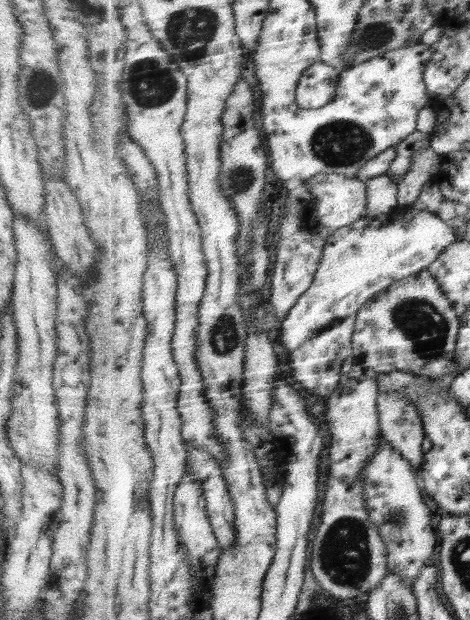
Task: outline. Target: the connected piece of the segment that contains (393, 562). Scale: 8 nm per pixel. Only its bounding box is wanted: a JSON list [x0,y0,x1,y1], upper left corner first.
[363,441,438,583]

